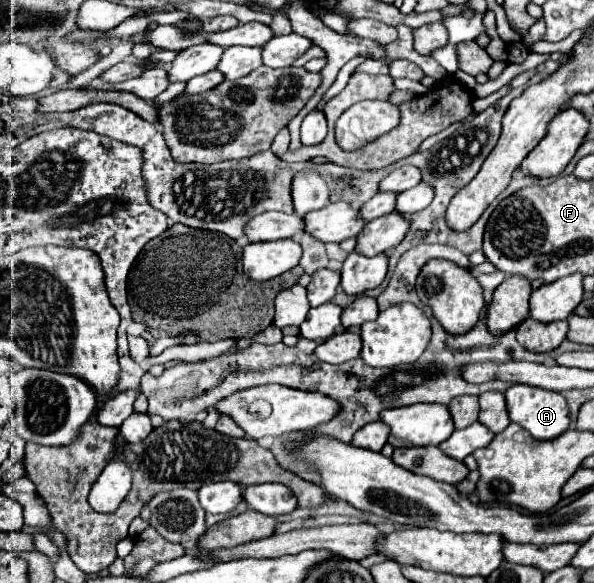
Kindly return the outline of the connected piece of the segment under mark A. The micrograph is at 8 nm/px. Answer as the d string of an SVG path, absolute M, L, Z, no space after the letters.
M513 384L505 392L507 400L507 410L511 422L517 422L521 428L525 428L535 440L553 440L561 436L569 428L569 410L567 402L561 394L545 388L535 388L527 384Z

